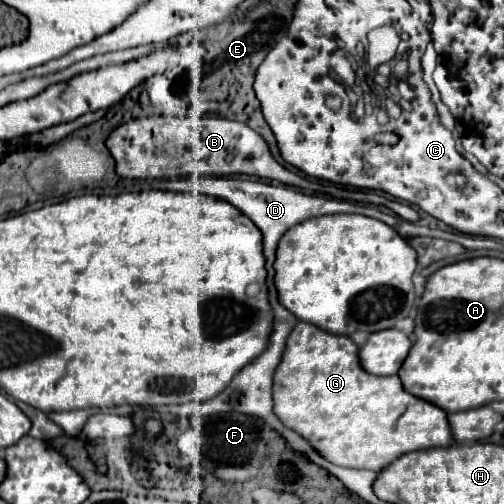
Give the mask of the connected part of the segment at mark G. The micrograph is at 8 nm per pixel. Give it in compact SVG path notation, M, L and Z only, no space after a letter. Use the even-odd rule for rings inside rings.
M303 321L289 335L283 359L275 371L273 403L277 417L287 427L301 433L325 459L341 467L381 471L405 453L455 445L443 409L405 391L397 375L381 377L367 373L359 363L359 347L347 335L333 335Z

